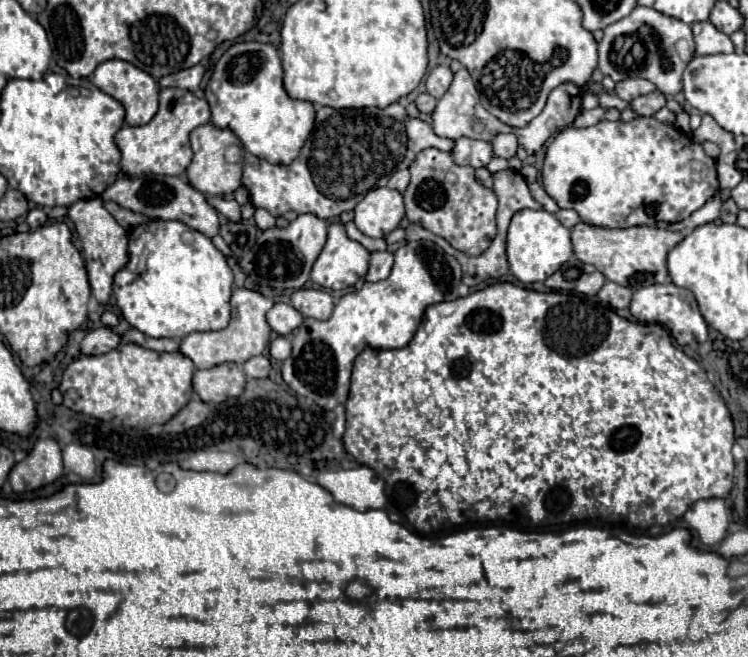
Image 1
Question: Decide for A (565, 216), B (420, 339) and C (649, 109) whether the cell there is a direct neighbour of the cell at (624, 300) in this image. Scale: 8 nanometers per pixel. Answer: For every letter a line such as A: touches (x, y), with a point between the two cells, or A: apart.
A: apart
B: touches (604, 302)
C: apart

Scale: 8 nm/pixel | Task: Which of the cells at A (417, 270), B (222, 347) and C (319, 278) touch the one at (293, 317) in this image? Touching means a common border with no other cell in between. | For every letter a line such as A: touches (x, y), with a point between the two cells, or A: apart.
A: touches (297, 327)
B: touches (266, 318)
C: apart

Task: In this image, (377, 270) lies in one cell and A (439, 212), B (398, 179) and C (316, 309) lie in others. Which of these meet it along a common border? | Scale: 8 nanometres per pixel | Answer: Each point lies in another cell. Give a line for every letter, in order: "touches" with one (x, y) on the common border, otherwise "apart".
A: apart
B: apart
C: apart

